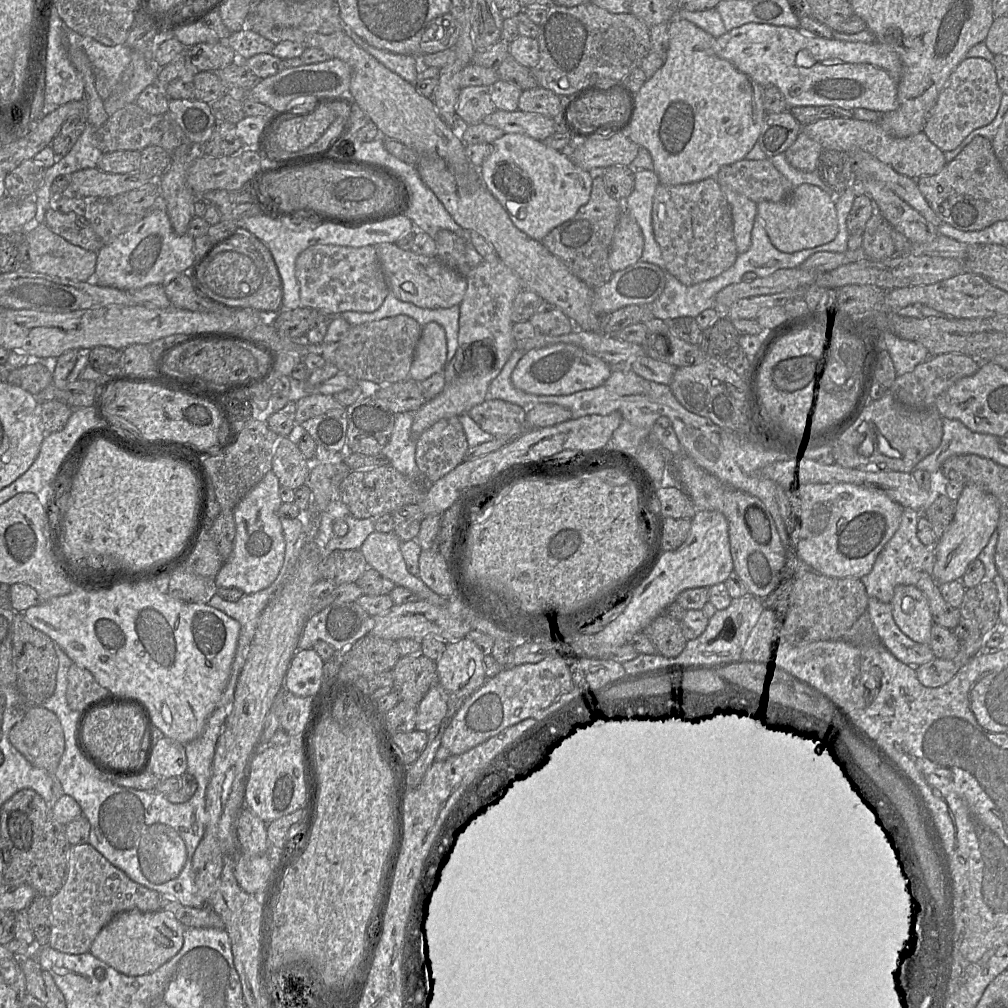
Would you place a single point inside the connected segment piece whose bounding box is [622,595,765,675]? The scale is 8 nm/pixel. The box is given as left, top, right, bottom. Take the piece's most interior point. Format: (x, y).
(728, 630)

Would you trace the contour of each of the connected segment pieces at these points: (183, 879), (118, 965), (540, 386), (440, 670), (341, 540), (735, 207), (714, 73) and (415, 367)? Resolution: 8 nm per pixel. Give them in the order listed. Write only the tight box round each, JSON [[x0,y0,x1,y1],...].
[[41,579,285,908],[89,910,186,976],[512,343,612,396],[435,637,487,695],[327,514,375,553],[721,186,758,254],[626,18,768,185],[409,322,447,382]]

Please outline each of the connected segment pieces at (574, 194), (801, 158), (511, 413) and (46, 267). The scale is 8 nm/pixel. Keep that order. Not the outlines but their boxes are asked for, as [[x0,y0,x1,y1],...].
[[479,133,593,241],[784,131,824,172],[468,399,539,439],[25,224,97,281]]

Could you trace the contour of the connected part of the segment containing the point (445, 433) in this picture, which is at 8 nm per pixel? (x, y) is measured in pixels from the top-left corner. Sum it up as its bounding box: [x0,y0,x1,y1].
[416,417,468,483]

